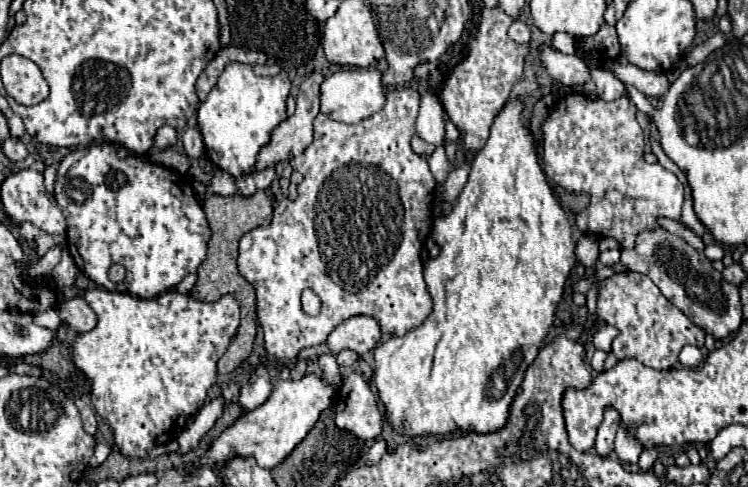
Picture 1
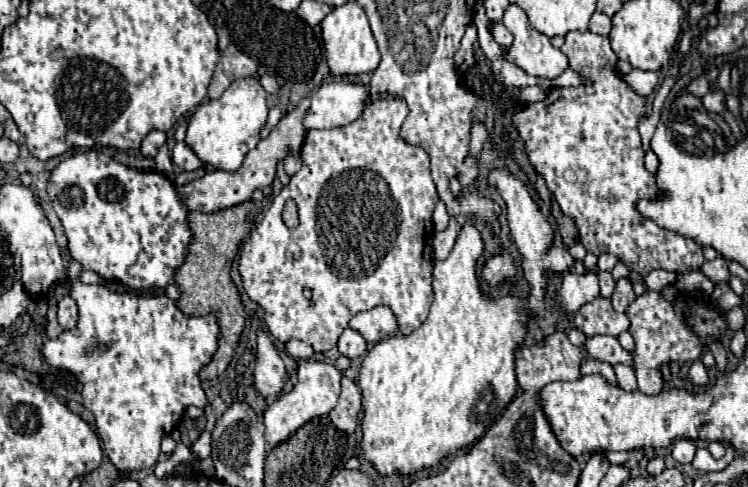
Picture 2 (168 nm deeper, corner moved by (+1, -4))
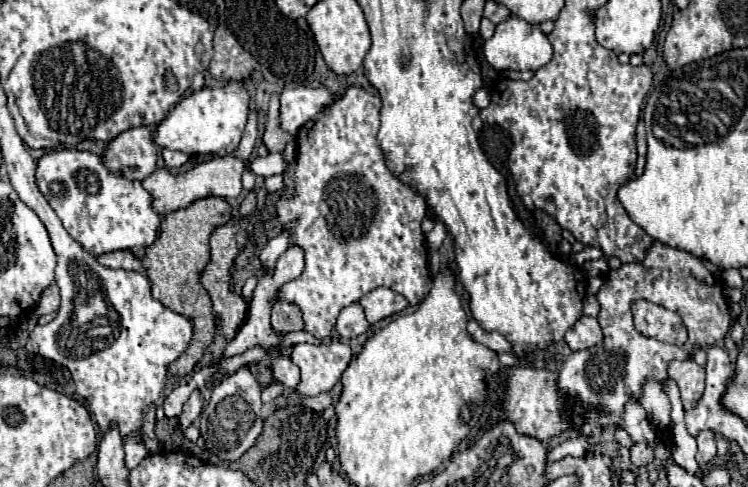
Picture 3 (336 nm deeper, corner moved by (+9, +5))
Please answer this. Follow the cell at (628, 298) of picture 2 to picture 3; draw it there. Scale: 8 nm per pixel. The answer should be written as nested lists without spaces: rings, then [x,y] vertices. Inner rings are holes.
[[[656,240],[644,262],[630,262],[618,270],[610,270],[602,278],[596,298],[600,302],[598,322],[604,340],[588,350],[572,352],[558,374],[558,386],[564,398],[576,402],[576,406],[584,406],[584,426],[572,426],[572,430],[584,436],[598,436],[602,430],[616,426],[624,418],[626,402],[630,398],[640,400],[646,380],[662,382],[672,360],[688,360],[690,350],[714,346],[726,336],[732,322],[724,286],[706,270],[704,262]],[[636,300],[648,300],[680,314],[688,330],[688,340],[682,346],[674,346],[636,332],[632,322],[632,304]],[[600,410],[608,410],[608,414],[600,414]]]

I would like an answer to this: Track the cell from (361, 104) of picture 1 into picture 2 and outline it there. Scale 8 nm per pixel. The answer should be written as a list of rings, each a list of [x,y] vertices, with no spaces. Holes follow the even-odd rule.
[[[332,81],[312,93],[312,105],[304,117],[306,129],[332,129],[354,123],[370,105],[368,85]]]

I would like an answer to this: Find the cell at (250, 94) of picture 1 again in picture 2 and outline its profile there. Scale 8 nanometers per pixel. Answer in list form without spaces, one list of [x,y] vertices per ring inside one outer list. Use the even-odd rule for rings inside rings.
[[[254,77],[236,79],[220,99],[200,105],[194,111],[186,131],[186,143],[192,151],[214,169],[236,171],[242,165],[246,153],[260,143],[260,131],[268,117],[268,101],[266,91]]]

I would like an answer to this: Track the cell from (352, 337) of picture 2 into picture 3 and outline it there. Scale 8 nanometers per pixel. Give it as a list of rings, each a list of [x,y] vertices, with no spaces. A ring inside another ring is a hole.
[[[358,302],[346,306],[346,308],[340,312],[338,322],[336,322],[338,334],[340,334],[342,338],[346,338],[346,340],[364,334],[368,328],[370,328],[370,324],[368,324],[368,320],[366,320],[366,316],[364,316],[364,308],[362,308]]]

